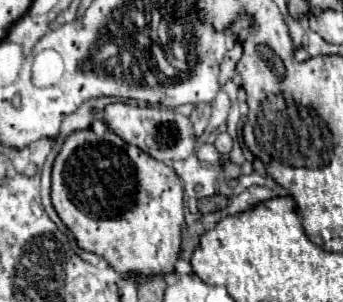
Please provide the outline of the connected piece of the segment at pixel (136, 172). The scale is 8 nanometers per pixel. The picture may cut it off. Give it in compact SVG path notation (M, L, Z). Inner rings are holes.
M80 130L66 138L52 170L52 204L60 220L74 234L78 248L106 258L120 276L134 278L174 272L184 228L182 180L174 168L144 154L138 146L124 142L112 130L106 130L104 136L96 136L92 130Z

